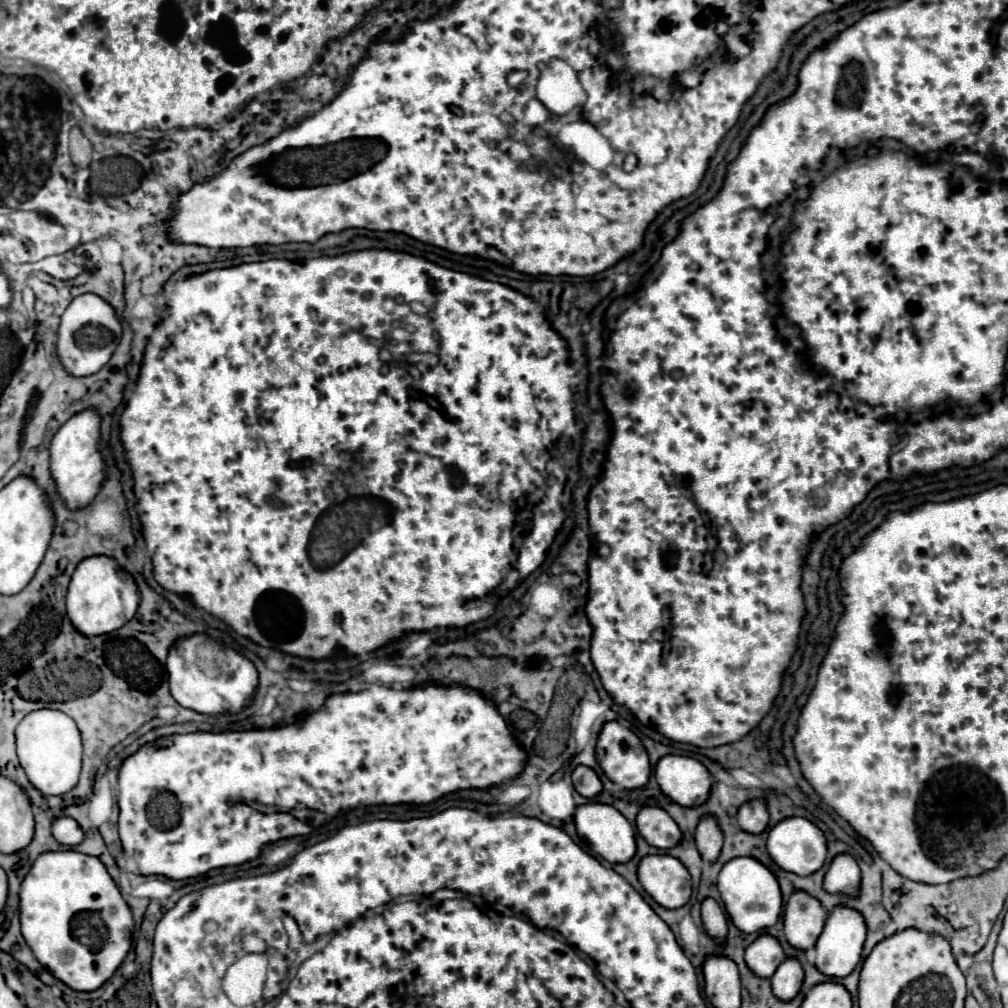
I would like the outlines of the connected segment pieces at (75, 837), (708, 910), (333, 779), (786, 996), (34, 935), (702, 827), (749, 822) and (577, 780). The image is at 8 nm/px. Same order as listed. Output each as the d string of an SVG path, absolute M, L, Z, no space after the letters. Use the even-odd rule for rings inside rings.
M58 818L52 824L52 834L64 846L78 846L84 840L84 832L74 818Z
M706 898L702 902L702 922L704 922L708 936L714 938L718 944L724 944L726 934L728 934L728 920L716 900Z
M426 684L420 688L412 690L392 690L386 686L372 686L362 692L346 692L346 694L336 694L326 700L326 704L314 712L310 712L304 720L298 720L290 726L274 728L274 730L250 730L250 732L222 732L222 734L210 734L210 732L194 732L194 734L176 734L170 736L170 746L164 748L152 748L150 752L142 746L134 756L126 758L120 774L118 774L118 806L120 806L120 840L124 846L124 852L134 858L138 864L138 872L148 876L148 874L160 874L172 880L182 880L182 878L192 878L206 874L212 868L220 866L236 866L246 860L252 860L260 854L260 848L268 842L276 842L280 838L290 838L290 836L300 836L308 834L310 826L300 822L288 812L274 812L274 814L264 814L254 808L250 808L246 802L260 802L266 806L280 806L286 810L294 808L322 808L322 812L338 812L340 808L354 808L360 804L398 804L398 802L416 802L416 804L428 804L434 802L436 798L462 790L462 788L486 788L486 786L496 786L502 784L508 778L516 778L524 764L526 764L526 752L514 742L508 726L504 724L502 716L494 706L490 706L484 696L472 688L440 688L434 684Z
M788 958L778 966L776 974L770 978L770 984L774 988L774 996L778 996L778 1000L782 1002L788 1002L800 992L802 980L804 980L804 970L800 962Z
M74 850L44 852L36 858L20 886L20 924L34 958L54 978L82 992L100 988L116 972L132 946L134 930L132 912L104 864ZM88 912L100 920L88 920Z
M712 816L702 818L696 828L696 846L698 846L702 860L716 862L716 858L722 850L722 842L724 842L724 836L722 836L718 822Z
M752 800L752 802L746 802L740 810L738 810L738 826L744 830L744 832L750 832L750 834L760 834L766 830L768 826L768 810L766 810L766 804L760 802L760 800Z
M578 766L574 772L572 772L572 782L574 782L574 788L580 796L584 798L594 798L602 792L602 782L600 778L596 776L596 772L588 766Z

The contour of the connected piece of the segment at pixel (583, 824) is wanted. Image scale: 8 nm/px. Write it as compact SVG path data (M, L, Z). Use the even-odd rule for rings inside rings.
M598 802L582 804L582 806L576 808L574 824L576 824L578 834L588 840L592 852L598 854L598 856L602 856L602 858L604 858L606 862L610 862L610 864L628 862L628 860L636 854L636 840L634 840L632 824L630 824L614 806L598 804Z

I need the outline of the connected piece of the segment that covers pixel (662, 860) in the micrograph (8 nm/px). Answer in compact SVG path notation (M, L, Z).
M644 856L638 866L638 880L642 888L664 908L680 908L690 900L690 872L674 856Z

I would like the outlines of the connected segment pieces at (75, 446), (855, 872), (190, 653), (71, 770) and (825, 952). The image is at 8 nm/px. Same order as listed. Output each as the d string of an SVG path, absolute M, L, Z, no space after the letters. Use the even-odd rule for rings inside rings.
M84 410L72 416L54 434L54 440L50 442L50 476L54 480L58 496L70 510L80 510L88 506L102 486L104 462L98 452L98 440L100 440L100 418L94 410Z
M840 854L830 864L830 870L824 876L824 890L830 894L846 894L850 898L856 898L860 892L860 868L856 860L848 854Z
M194 634L190 638L178 640L170 650L166 666L174 700L184 708L208 716L242 712L250 704L258 688L258 672L254 664L238 652L222 648L222 644L204 634Z
M58 710L30 712L16 728L16 744L20 766L28 780L44 794L66 794L74 788L82 768L82 740L76 722Z
M846 906L834 908L816 942L816 968L830 978L848 976L860 962L864 938L866 938L866 922L864 922L862 914L856 910L850 910Z

